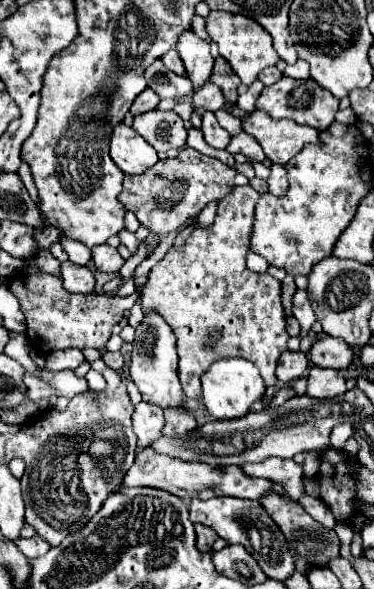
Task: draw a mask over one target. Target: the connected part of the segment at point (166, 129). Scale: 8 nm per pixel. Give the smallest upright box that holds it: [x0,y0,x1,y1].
[133,111,187,153]

